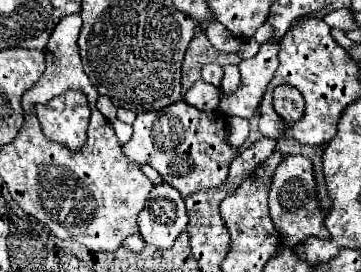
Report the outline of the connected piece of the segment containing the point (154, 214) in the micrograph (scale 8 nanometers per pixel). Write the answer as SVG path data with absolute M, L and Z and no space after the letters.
M167 183L153 187L137 217L137 225L145 243L169 249L187 227L187 211L179 191Z

